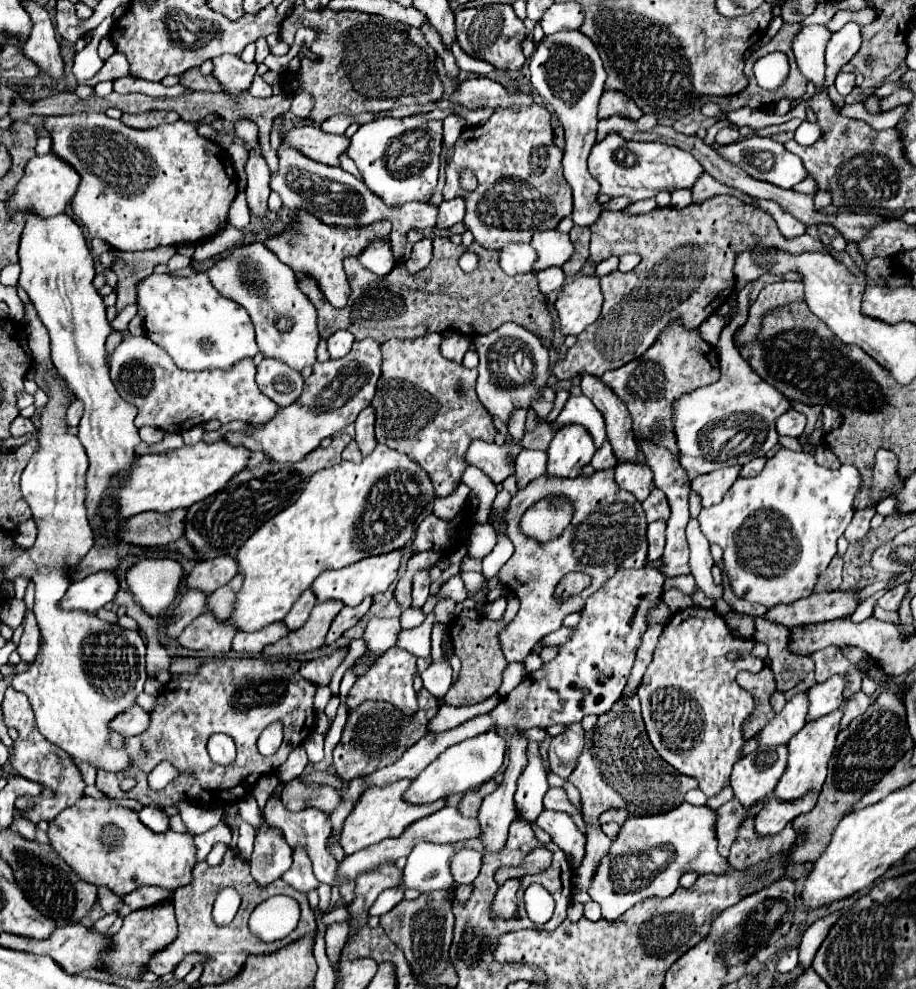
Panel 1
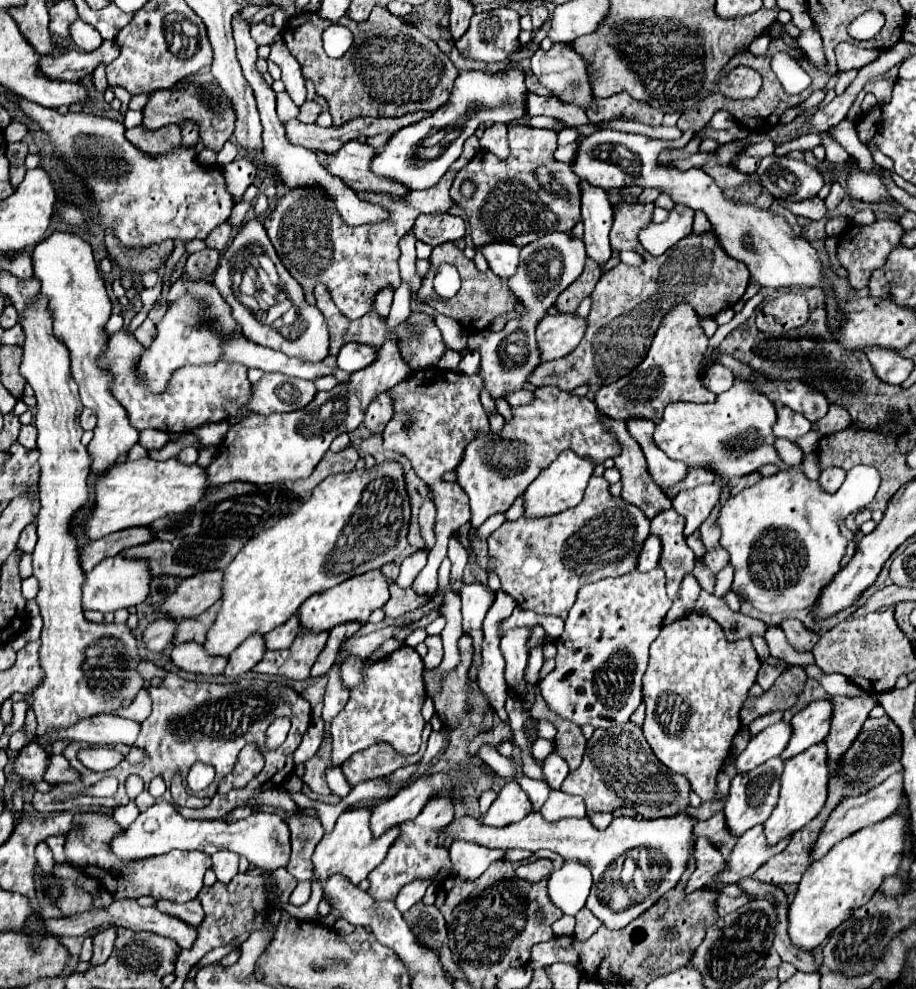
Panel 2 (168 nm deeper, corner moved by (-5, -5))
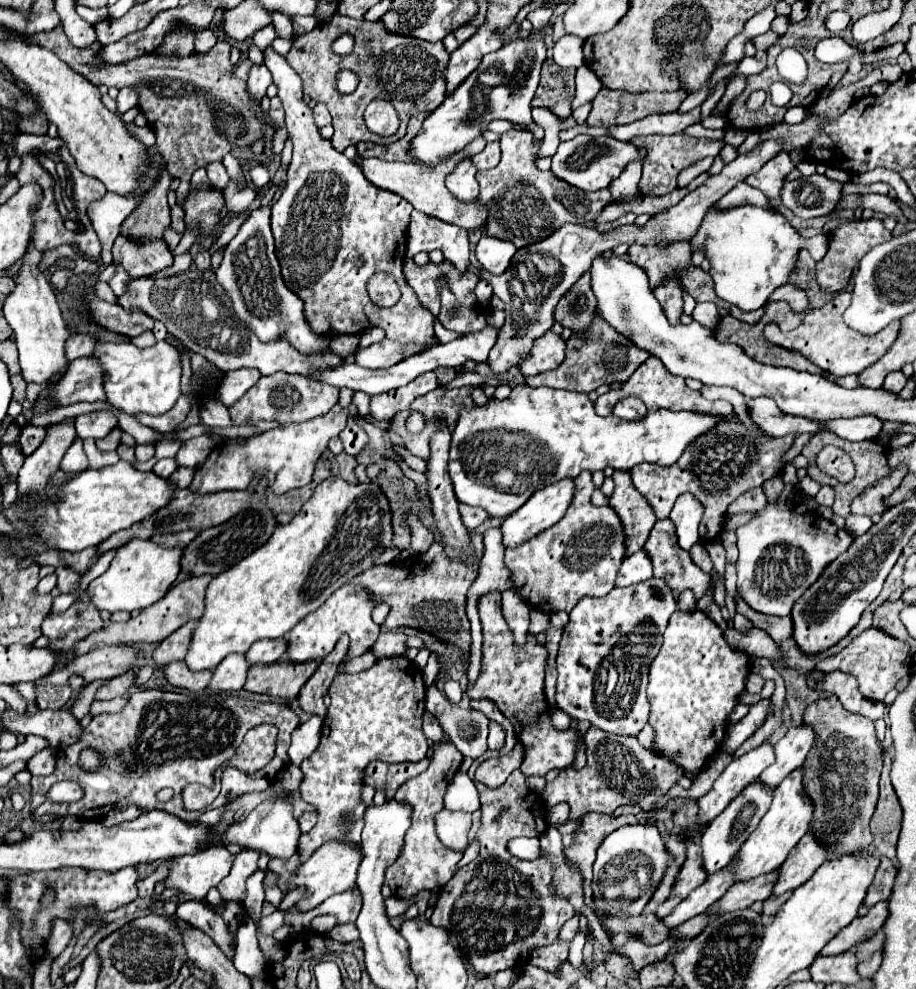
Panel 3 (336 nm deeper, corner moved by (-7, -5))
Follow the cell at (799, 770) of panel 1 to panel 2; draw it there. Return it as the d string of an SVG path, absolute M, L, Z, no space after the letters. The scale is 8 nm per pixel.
M825 742L813 744L809 750L789 758L785 762L785 770L781 774L781 796L773 810L773 814L765 820L765 834L769 844L777 844L787 834L801 830L807 822L811 822L827 800L827 784L829 784L829 756Z

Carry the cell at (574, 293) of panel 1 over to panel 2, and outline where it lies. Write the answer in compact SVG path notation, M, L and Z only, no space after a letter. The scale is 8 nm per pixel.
M555 312L547 314L537 326L541 360L557 360L575 350L585 334L585 316Z

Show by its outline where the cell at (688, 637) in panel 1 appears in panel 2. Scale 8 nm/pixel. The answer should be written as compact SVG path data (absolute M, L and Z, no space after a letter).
M691 612L679 620L675 620L673 624L665 626L661 630L661 634L657 636L657 640L651 644L651 650L649 650L649 668L643 676L643 698L645 698L645 704L647 704L647 716L645 716L645 722L643 722L643 732L645 732L645 740L649 742L651 750L655 752L655 756L673 772L677 774L683 774L691 786L693 786L693 792L701 798L701 800L715 800L715 794L717 794L717 774L719 770L723 768L727 756L731 754L731 742L735 738L735 734L739 732L741 728L741 720L739 720L739 710L743 708L745 700L747 700L747 692L749 688L755 684L755 678L757 678L757 672L761 668L761 660L751 644L749 638L743 638L743 640L735 640L735 642L729 642L725 638L725 632L723 628L707 614L701 614L701 612Z

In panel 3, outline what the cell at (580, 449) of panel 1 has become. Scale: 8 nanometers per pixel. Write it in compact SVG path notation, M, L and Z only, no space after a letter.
M565 478L557 484L551 484L543 490L537 490L525 506L521 506L511 518L501 524L501 536L505 548L521 546L523 542L531 540L535 534L557 524L573 498L573 480Z

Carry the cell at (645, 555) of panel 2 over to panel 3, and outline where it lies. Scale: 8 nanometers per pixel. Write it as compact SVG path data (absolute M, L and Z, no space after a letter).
M645 550L629 556L623 560L621 568L619 568L619 578L615 582L615 586L631 586L631 584L639 584L645 582L653 576L653 566L651 560L647 558Z

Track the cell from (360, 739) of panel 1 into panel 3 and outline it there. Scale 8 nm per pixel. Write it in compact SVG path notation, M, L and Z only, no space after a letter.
M429 760L421 762L403 762L403 764L387 764L387 762L371 762L365 770L365 782L375 790L385 790L385 800L389 802L401 784L415 778L429 766Z

